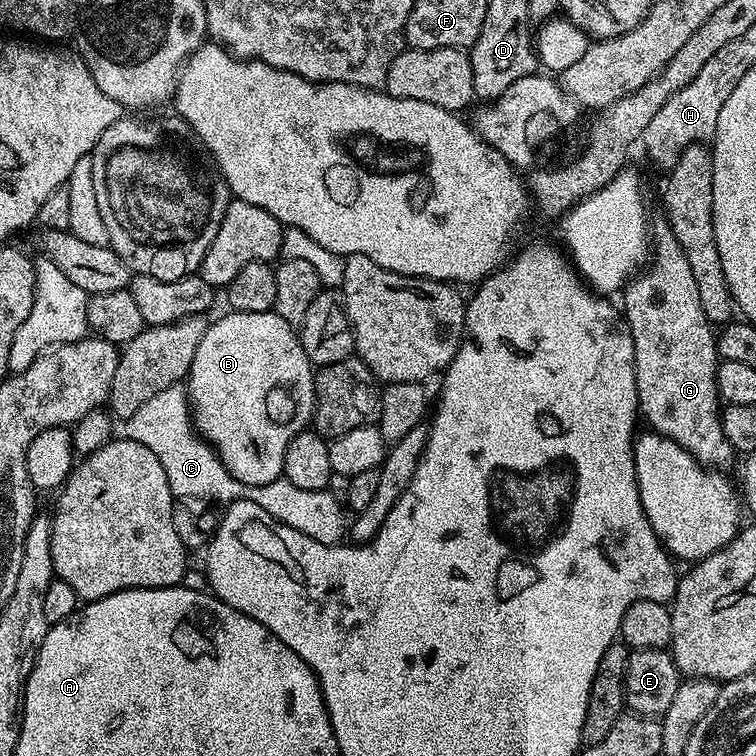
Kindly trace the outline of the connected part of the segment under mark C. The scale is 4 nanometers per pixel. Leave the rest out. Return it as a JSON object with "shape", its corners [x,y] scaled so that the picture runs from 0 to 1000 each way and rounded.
{"shape":[[[242,507],[220,511],[220,516],[204,521],[204,526],[197,526],[179,548],[172,548],[172,553],[163,557],[161,566],[168,581],[188,585],[188,590],[193,590],[193,595],[201,597],[204,606],[214,611],[214,622],[220,622],[220,638],[225,638],[229,657],[259,656],[263,661],[284,664],[291,669],[321,657],[347,669],[347,675],[352,675],[352,680],[364,688],[373,689],[378,696],[421,717],[447,720],[456,713],[456,673],[438,649],[398,648],[396,643],[389,643],[389,638],[374,632],[347,643],[317,640],[315,632],[299,622],[279,587],[257,570],[254,541]]]}

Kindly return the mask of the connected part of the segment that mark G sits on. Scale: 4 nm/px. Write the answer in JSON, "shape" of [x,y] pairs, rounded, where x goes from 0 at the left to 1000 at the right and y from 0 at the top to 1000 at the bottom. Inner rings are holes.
{"shape":[[[873,283],[864,284],[860,307],[865,313],[860,348],[823,382],[823,417],[831,425],[831,435],[839,447],[839,495],[841,520],[847,528],[847,550],[857,554],[856,565],[861,570],[897,585],[897,590],[919,603],[925,614],[952,622],[959,618],[956,614],[967,611],[971,594],[952,557],[955,530],[952,517],[947,515],[948,440],[929,410],[929,399],[923,399],[923,377],[918,374],[913,347],[907,347],[907,336],[902,336],[902,325],[897,325],[882,290]]]}

